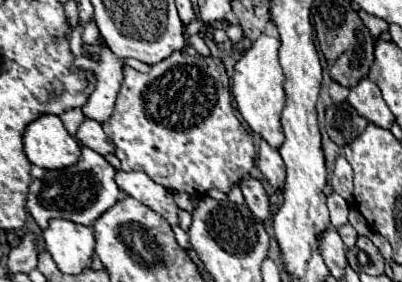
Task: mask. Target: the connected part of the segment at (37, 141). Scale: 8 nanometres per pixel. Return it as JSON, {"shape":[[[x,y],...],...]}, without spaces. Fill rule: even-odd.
{"shape":[[[45,114],[27,126],[25,154],[31,164],[45,170],[61,170],[77,164],[81,156],[79,144],[69,136],[63,122],[55,114]]]}

